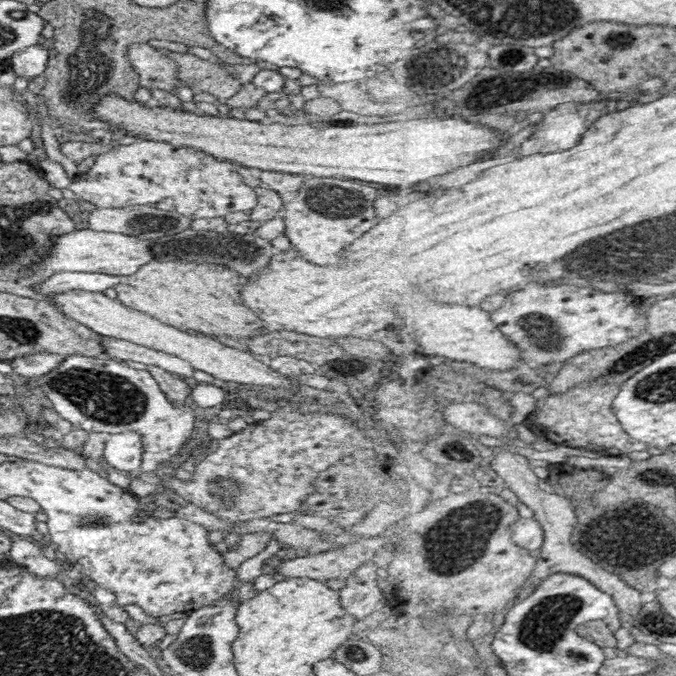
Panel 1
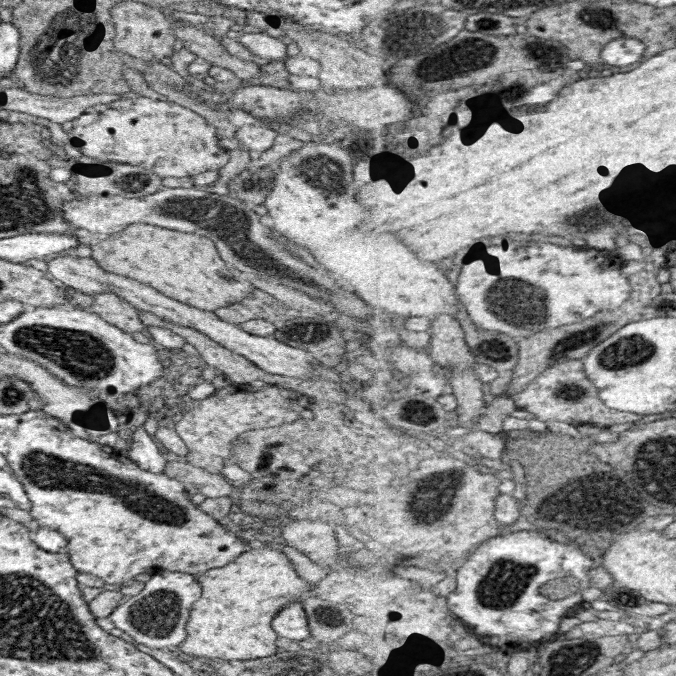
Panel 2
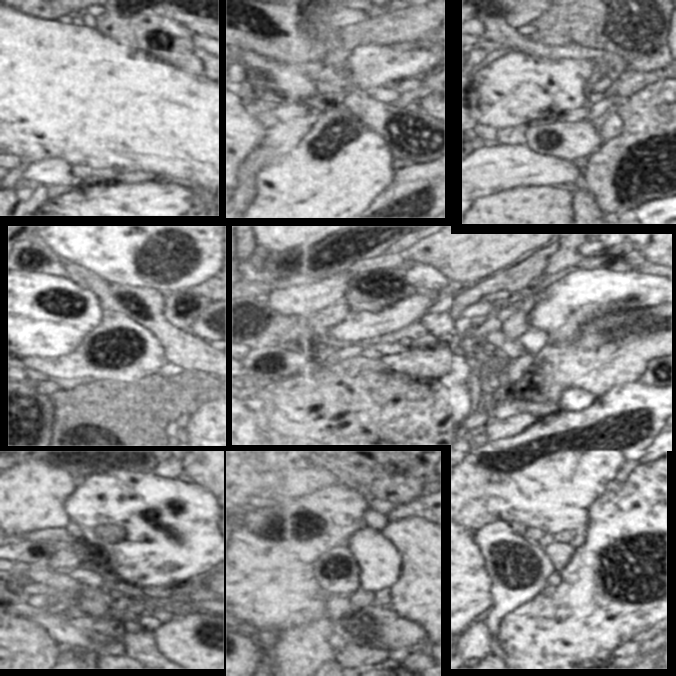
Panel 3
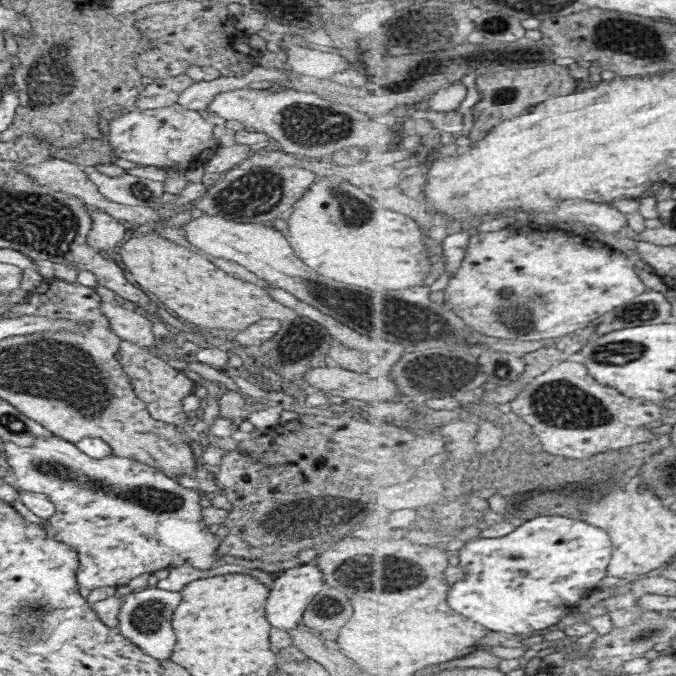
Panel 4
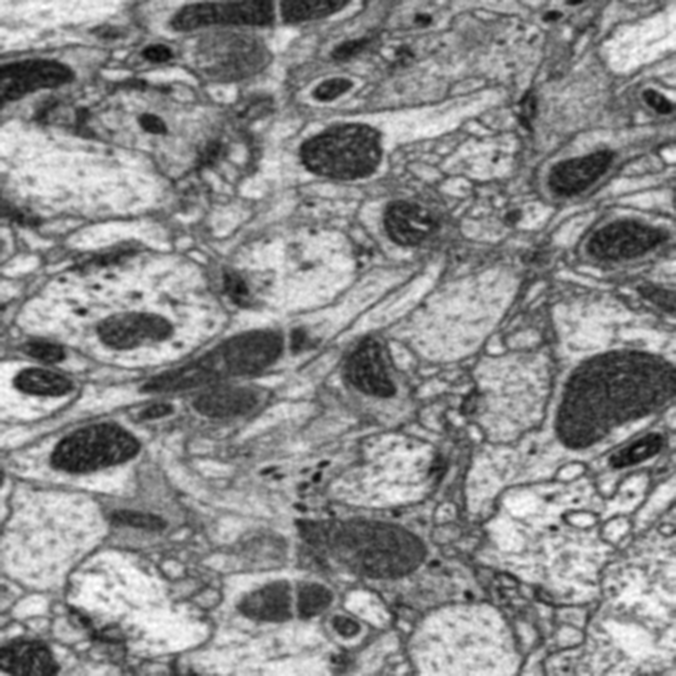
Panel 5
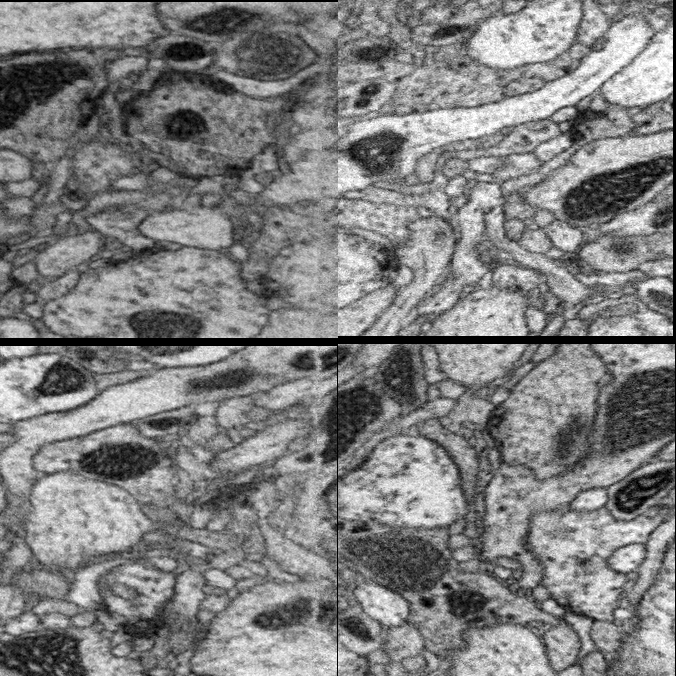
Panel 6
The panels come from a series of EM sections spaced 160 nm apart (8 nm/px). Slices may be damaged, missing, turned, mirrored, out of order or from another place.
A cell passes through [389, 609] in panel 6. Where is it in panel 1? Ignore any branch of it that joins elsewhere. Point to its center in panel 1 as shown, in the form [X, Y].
[329, 671]

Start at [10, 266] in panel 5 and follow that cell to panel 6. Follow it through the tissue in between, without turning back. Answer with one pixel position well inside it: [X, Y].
[65, 253]

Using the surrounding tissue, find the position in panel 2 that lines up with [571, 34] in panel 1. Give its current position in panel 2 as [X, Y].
[547, 0]

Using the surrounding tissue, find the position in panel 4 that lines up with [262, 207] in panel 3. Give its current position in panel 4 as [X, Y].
[407, 259]

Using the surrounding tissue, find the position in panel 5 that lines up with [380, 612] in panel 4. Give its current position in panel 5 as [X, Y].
[292, 637]

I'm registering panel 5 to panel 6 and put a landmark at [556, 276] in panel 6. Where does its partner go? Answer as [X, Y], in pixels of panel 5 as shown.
[524, 268]

